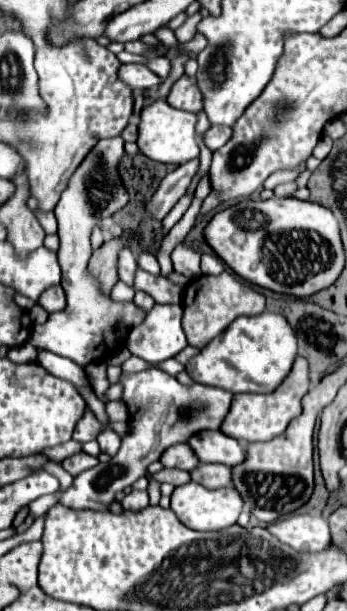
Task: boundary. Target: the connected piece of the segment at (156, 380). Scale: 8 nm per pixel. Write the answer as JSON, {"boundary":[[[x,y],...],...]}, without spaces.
{"boundary":[[[149,368],[137,374],[123,374],[123,402],[129,410],[131,432],[123,438],[119,452],[111,458],[109,464],[99,464],[81,472],[73,486],[63,492],[59,504],[71,510],[109,510],[109,504],[115,500],[115,494],[133,486],[141,476],[145,476],[147,466],[173,444],[187,442],[193,434],[201,430],[219,430],[231,406],[231,392],[211,386],[183,386],[173,376],[161,368]]]}

